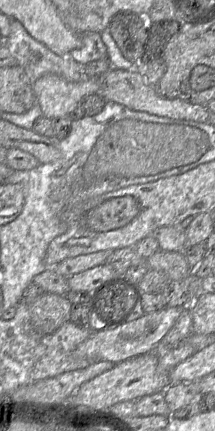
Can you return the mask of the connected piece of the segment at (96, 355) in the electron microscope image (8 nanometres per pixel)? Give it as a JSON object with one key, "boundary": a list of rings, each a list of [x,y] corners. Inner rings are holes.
{"boundary":[[[165,306],[159,311],[144,314],[142,317],[122,323],[117,327],[91,332],[91,335],[75,349],[75,356],[89,361],[89,365],[99,361],[110,361],[115,364],[154,351],[163,337],[175,324],[186,307]]]}

